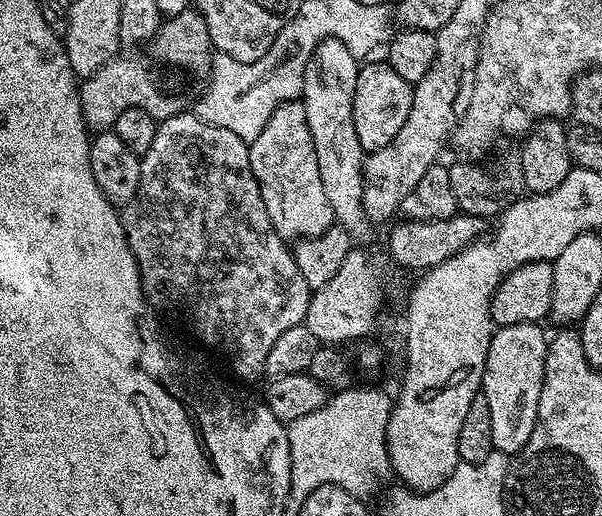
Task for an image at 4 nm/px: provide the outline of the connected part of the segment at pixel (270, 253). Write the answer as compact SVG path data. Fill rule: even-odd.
M187 111L158 122L156 139L152 139L152 147L143 155L140 163L140 187L136 187L136 195L127 205L121 206L120 216L124 235L128 239L128 247L132 247L132 255L138 264L142 290L147 301L155 310L171 309L179 313L190 324L190 329L206 345L215 345L224 356L230 357L230 365L238 377L246 381L254 381L265 374L268 363L268 351L276 344L276 339L288 331L288 327L296 327L306 320L311 289L304 283L304 275L300 275L300 267L296 267L291 246L283 241L281 235L272 227L272 219L268 219L268 207L264 207L264 199L260 199L260 187L256 183L256 175L252 175L250 147L240 135L225 130L224 127L213 126L197 116L194 111Z

